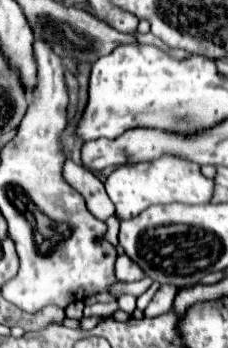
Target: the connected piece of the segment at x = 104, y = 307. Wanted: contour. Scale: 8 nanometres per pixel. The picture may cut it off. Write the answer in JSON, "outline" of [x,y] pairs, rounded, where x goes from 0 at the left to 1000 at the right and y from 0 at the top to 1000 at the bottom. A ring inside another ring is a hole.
{"outline":[[[425,868],[425,874],[373,879],[364,908],[443,908],[443,914],[469,914],[469,908],[496,908],[513,891],[522,891],[513,868]]]}

